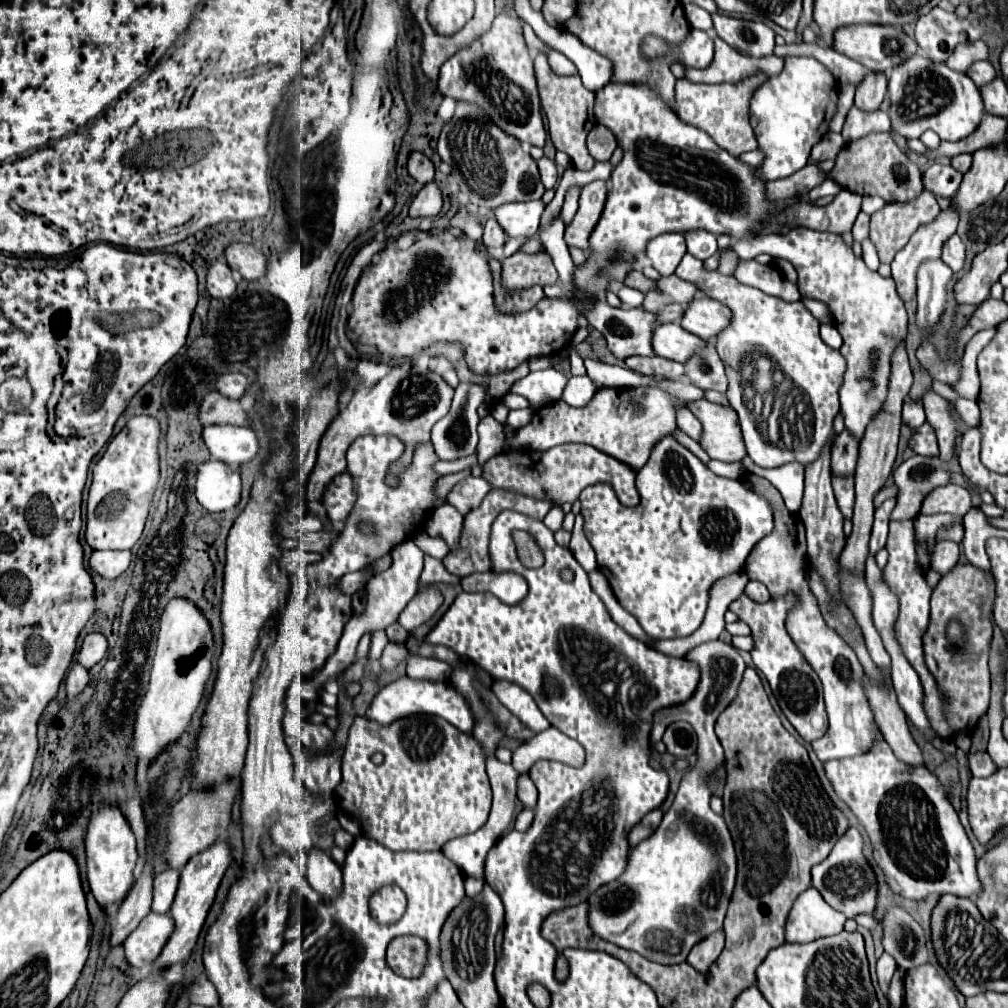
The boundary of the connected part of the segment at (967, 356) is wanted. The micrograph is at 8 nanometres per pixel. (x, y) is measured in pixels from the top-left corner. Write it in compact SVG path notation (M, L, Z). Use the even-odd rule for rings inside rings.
M994 328L992 330L980 330L972 336L972 340L966 344L964 356L962 356L962 374L960 378L950 384L950 388L968 400L976 400L978 398L978 390L980 390L980 378L978 378L978 368L976 368L976 358L978 352L992 340L994 336Z

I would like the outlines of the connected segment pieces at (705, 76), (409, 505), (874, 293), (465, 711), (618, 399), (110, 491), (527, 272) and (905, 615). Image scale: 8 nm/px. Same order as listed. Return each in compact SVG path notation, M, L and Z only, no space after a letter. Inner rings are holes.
M714 38L714 44L716 44L716 50L714 50L712 66L708 66L704 70L686 68L688 80L692 80L692 82L696 80L696 82L704 82L704 84L722 84L722 82L736 84L758 72L764 72L770 76L782 72L784 58L778 58L776 55L768 56L768 58L742 56L720 38Z
M388 434L356 438L356 442L352 442L352 446L348 448L346 460L348 474L352 476L356 486L356 506L352 508L350 518L344 522L344 528L336 536L336 546L332 546L332 550L326 550L322 554L322 560L316 562L316 574L320 574L320 582L340 582L344 574L362 570L366 564L382 558L392 550L392 546L418 534L426 526L432 510L442 504L442 500L438 500L434 494L440 474L436 474L432 466L440 458L436 458L432 442L420 442L420 446L416 446L412 466L402 474L402 484L398 488L386 486L384 476L388 464L402 456L404 450L404 442L400 442L400 438L390 438ZM360 518L368 518L370 522L374 522L378 526L378 532L374 536L362 534L358 530Z
M794 226L786 234L760 234L760 238L750 238L748 242L738 240L732 250L742 260L756 258L758 254L786 258L798 272L800 296L824 302L830 308L834 326L844 340L840 352L848 362L840 388L844 424L860 440L868 422L880 410L886 398L890 354L896 348L896 342L906 338L906 310L896 292L894 280L872 272L864 260L852 252L842 236L808 230L804 226Z
M408 676L398 678L396 682L392 682L380 690L380 694L374 698L372 706L366 710L366 716L380 722L380 724L388 724L388 722L394 722L398 718L418 714L418 712L436 714L436 716L448 720L458 730L472 734L472 724L474 724L472 712L466 706L464 698L460 694L456 694L456 690L450 686L448 680L446 682L430 682L430 680L414 680Z
M602 388L582 408L568 406L562 400L542 406L534 412L532 422L520 428L512 442L506 442L504 450L526 446L532 450L548 450L564 442L584 442L624 462L632 470L640 470L646 464L652 446L676 430L676 404L686 406L686 402L658 388ZM628 398L634 398L636 404L628 404Z
M134 416L122 432L112 438L104 456L96 462L88 492L84 534L92 550L130 550L138 542L158 484L158 440L158 420L152 416Z
M516 252L502 260L502 286L504 290L524 290L528 286L556 284L558 272L552 258L542 254Z
M912 520L890 522L890 534L888 534L888 542L886 542L890 558L888 558L888 564L884 568L884 580L898 594L899 615L898 620L896 620L896 638L898 638L900 646L902 646L908 662L918 672L920 682L924 686L924 710L928 710L928 720L932 722L932 730L940 738L950 738L952 732L950 732L950 728L948 728L948 724L944 720L944 714L942 714L942 696L940 696L940 692L936 688L934 676L928 672L928 668L924 664L924 654L922 654L922 634L926 632L926 626L928 626L932 588L926 584L924 574L920 574L918 568L916 568L916 550L912 546L912 538L914 538L914 522Z

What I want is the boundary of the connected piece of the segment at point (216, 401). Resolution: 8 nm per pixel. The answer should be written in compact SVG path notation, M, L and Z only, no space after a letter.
M208 392L202 398L202 404L198 408L198 418L202 426L210 426L210 424L246 426L248 424L246 412L242 410L240 402L232 398L224 398L220 392Z

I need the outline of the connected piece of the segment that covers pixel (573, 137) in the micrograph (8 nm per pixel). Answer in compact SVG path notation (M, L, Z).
M538 54L534 60L536 70L536 82L538 92L542 100L542 110L546 112L546 118L550 122L550 140L554 142L556 150L566 152L572 158L572 166L578 170L590 170L596 162L586 150L586 136L594 128L596 118L592 114L594 108L594 92L586 90L580 82L580 76L558 76L552 72L552 68L546 62L544 54Z

